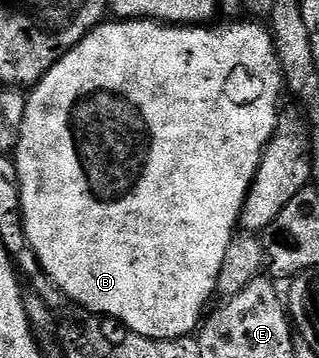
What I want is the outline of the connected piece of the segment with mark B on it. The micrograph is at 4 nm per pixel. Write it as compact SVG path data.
M250 18L245 19L238 20L235 24L215 23L213 26L171 26L152 20L123 20L113 22L114 24L103 22L87 34L72 51L64 54L64 58L57 60L52 66L52 70L48 70L48 74L44 74L44 78L33 85L32 91L29 93L29 95L31 94L30 101L27 102L26 109L22 112L22 128L20 124L16 163L20 198L22 199L22 225L26 228L26 237L30 247L33 248L36 258L42 269L48 274L48 278L52 278L54 285L66 295L67 301L74 303L75 300L80 307L87 308L90 312L99 312L102 316L111 316L112 319L119 320L133 335L147 336L153 340L178 340L181 336L190 336L203 323L204 313L207 311L206 303L212 298L215 299L218 290L218 275L220 266L224 262L224 250L228 250L231 240L236 235L246 195L262 161L262 151L266 149L266 143L272 139L278 128L280 111L278 99L284 96L284 81L278 65L278 55L274 49L274 37L265 23L255 22Z

